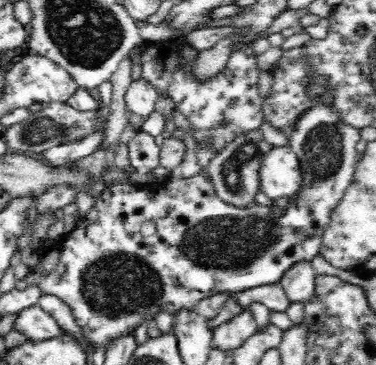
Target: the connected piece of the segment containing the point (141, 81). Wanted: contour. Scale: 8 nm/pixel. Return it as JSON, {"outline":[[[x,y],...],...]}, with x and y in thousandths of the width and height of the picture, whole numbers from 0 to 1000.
{"outline":[[[378,208],[354,219],[330,260],[340,310],[364,312],[386,334],[396,318],[412,310],[412,274],[428,252],[396,230]]]}

